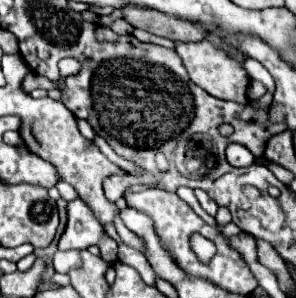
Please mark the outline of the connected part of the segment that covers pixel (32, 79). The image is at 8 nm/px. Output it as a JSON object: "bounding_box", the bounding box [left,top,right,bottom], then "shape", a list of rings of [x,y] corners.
{"bounding_box":[22,71,64,93],"shape":[[[31,71],[25,76],[22,82],[22,89],[26,93],[31,93],[37,88],[42,88],[47,91],[51,89],[64,90],[63,80],[64,78],[61,78],[60,81],[56,84],[48,80],[46,77],[40,76]]]}

